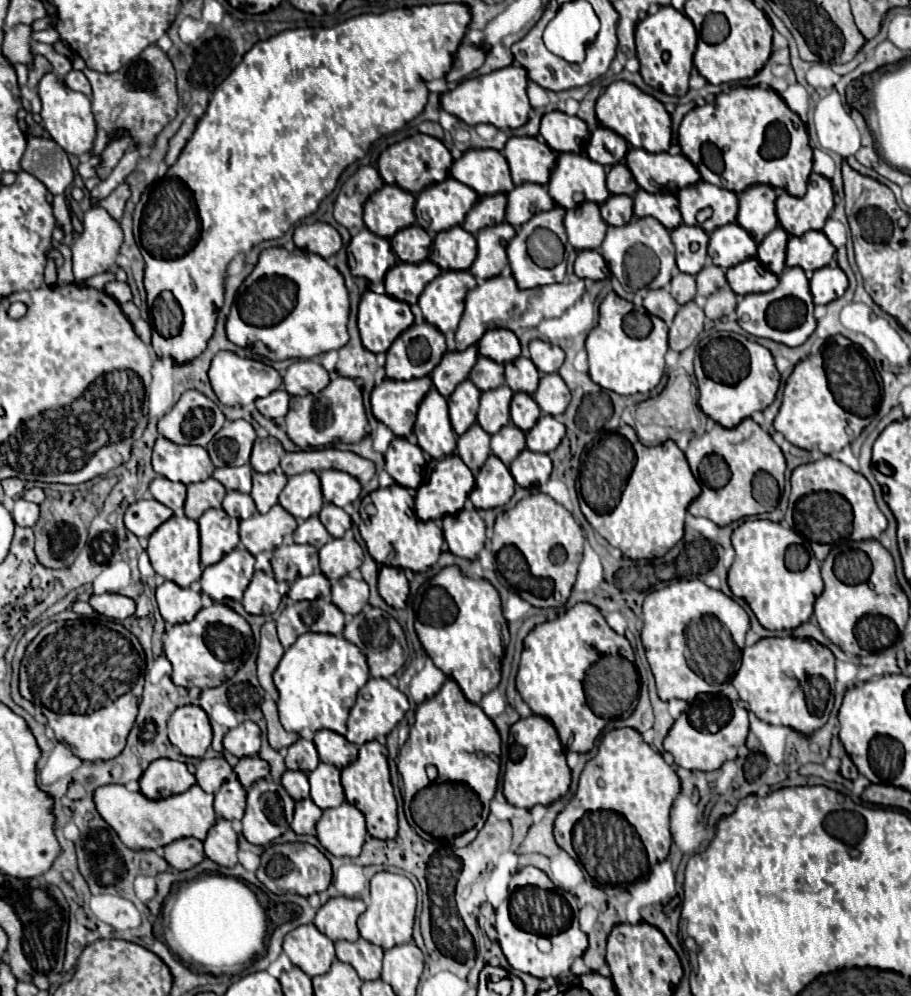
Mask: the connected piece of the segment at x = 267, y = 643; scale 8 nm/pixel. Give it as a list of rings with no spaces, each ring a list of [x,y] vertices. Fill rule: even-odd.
[[[268,620],[262,626],[262,642],[260,642],[260,652],[258,652],[258,680],[260,680],[260,686],[274,700],[278,700],[278,690],[274,686],[272,674],[274,674],[274,670],[276,670],[282,654],[284,654],[284,648],[282,648],[282,644],[278,640],[276,624],[272,620]]]

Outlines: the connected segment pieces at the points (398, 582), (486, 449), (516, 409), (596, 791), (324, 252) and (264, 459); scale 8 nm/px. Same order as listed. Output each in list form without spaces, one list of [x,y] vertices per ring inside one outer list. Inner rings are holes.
[[[382,566],[378,570],[378,594],[392,608],[404,608],[408,598],[408,580],[402,568]]]
[[[478,424],[470,426],[458,438],[456,452],[464,460],[464,464],[472,470],[472,474],[478,474],[478,470],[490,456],[490,434],[486,434]]]
[[[514,394],[510,402],[510,416],[520,430],[528,432],[540,418],[540,408],[530,394]]]
[[[614,728],[600,740],[598,754],[586,762],[578,790],[554,820],[554,838],[574,858],[572,834],[574,822],[590,810],[614,810],[622,814],[638,832],[650,866],[662,862],[670,850],[670,806],[680,792],[680,780],[670,764],[654,752],[634,728]]]
[[[314,222],[314,224],[300,224],[294,230],[294,244],[302,250],[314,252],[318,256],[324,256],[326,260],[334,256],[342,248],[342,238],[326,222]]]
[[[272,436],[256,438],[254,448],[252,448],[250,466],[256,472],[272,472],[278,468],[282,454],[284,454],[284,448],[276,438],[272,438]]]

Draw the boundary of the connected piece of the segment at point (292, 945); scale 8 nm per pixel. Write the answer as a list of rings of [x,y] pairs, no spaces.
[[[314,924],[298,926],[296,930],[288,932],[284,938],[284,952],[288,954],[290,962],[310,978],[318,974],[326,974],[334,962],[334,942],[318,932]]]

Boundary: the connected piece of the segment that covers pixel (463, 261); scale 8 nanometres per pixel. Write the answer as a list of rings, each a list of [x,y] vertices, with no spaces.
[[[454,226],[442,234],[436,234],[428,256],[428,260],[438,264],[442,270],[468,270],[474,258],[476,238],[462,230],[462,226]]]

